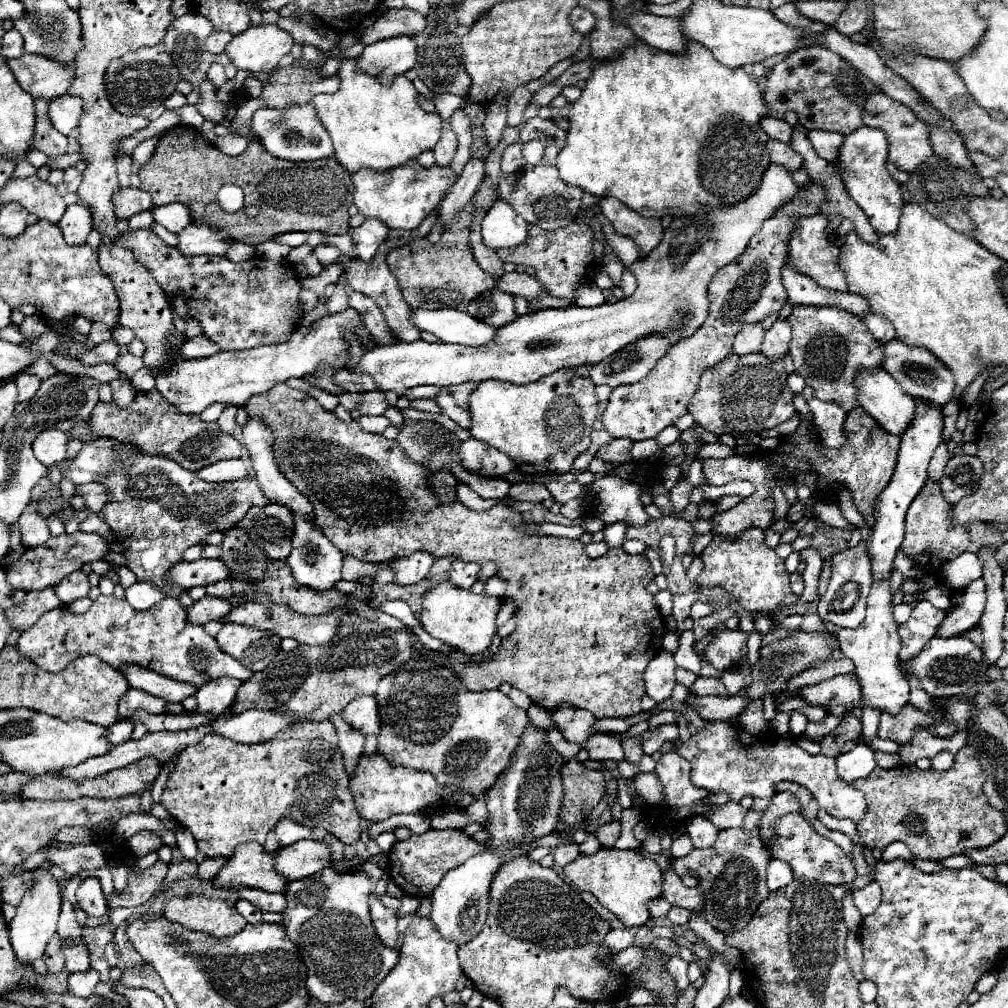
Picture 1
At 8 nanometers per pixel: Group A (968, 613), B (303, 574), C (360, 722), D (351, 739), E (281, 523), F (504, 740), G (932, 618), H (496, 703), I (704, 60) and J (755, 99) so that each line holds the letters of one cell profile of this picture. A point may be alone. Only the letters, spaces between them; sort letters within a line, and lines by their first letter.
A
B
C
D
E
F H
G
I J

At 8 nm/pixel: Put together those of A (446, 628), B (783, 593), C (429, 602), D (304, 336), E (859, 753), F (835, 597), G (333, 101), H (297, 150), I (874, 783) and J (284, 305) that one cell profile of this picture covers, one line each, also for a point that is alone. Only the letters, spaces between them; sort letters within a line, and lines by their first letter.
A C
B
D
E
F
G
H
I
J

